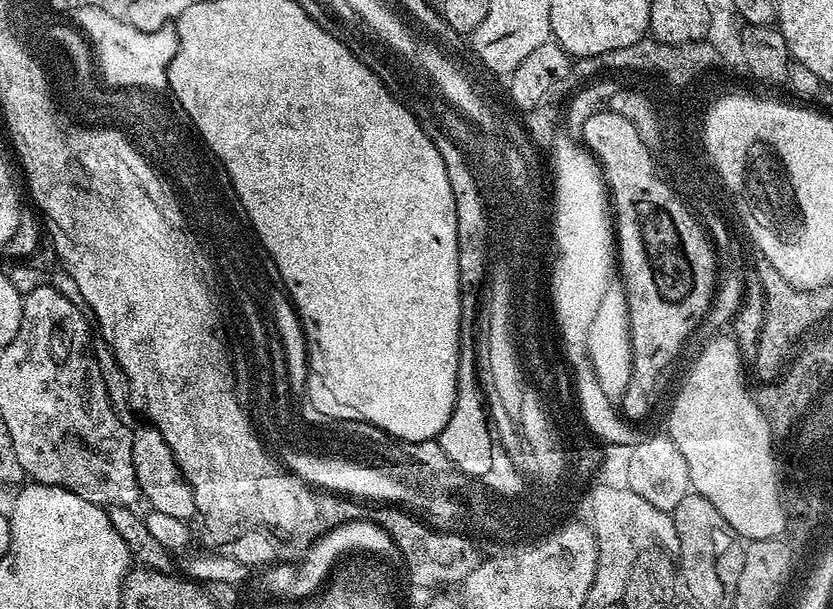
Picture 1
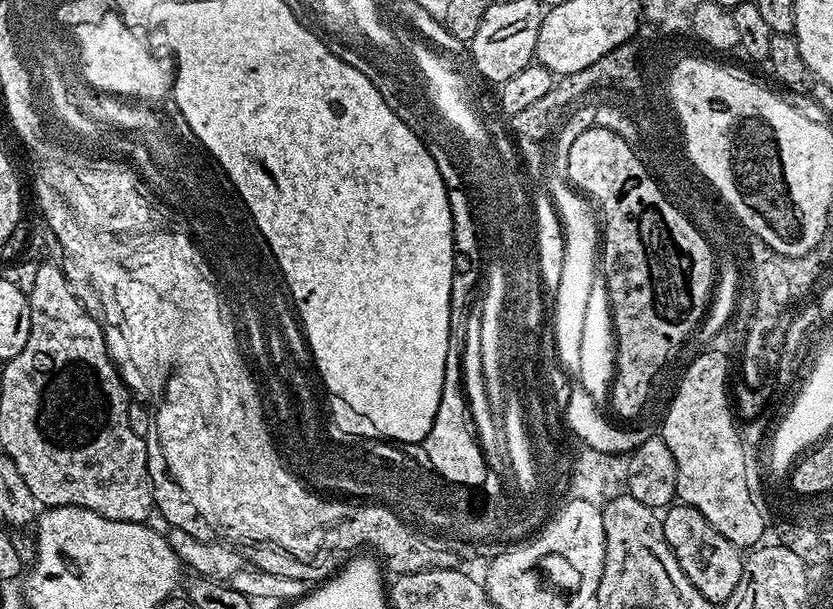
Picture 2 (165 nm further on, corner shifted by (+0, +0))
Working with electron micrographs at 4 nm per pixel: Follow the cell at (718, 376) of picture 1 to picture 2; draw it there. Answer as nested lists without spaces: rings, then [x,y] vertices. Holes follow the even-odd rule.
[[[709,355],[688,364],[680,389],[664,416],[662,435],[678,470],[676,483],[677,497],[683,503],[694,506],[737,548],[747,549],[747,542],[760,535],[760,516],[748,500],[744,488],[744,459],[742,450],[745,441],[740,441],[736,424],[732,421],[733,405],[730,403],[730,384],[728,386],[729,357]],[[729,404],[729,405],[728,405]]]

